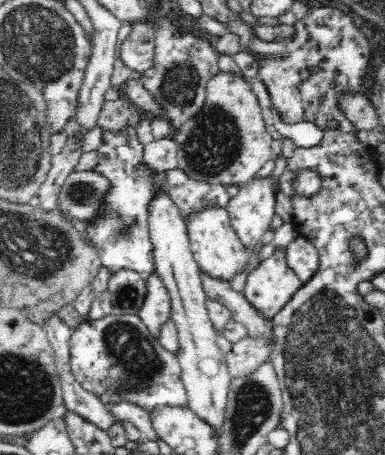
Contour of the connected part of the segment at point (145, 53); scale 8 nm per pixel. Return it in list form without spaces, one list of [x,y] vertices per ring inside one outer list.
[[[150,20],[132,25],[132,32],[122,42],[120,58],[124,64],[142,73],[153,66],[155,52],[155,29]]]

